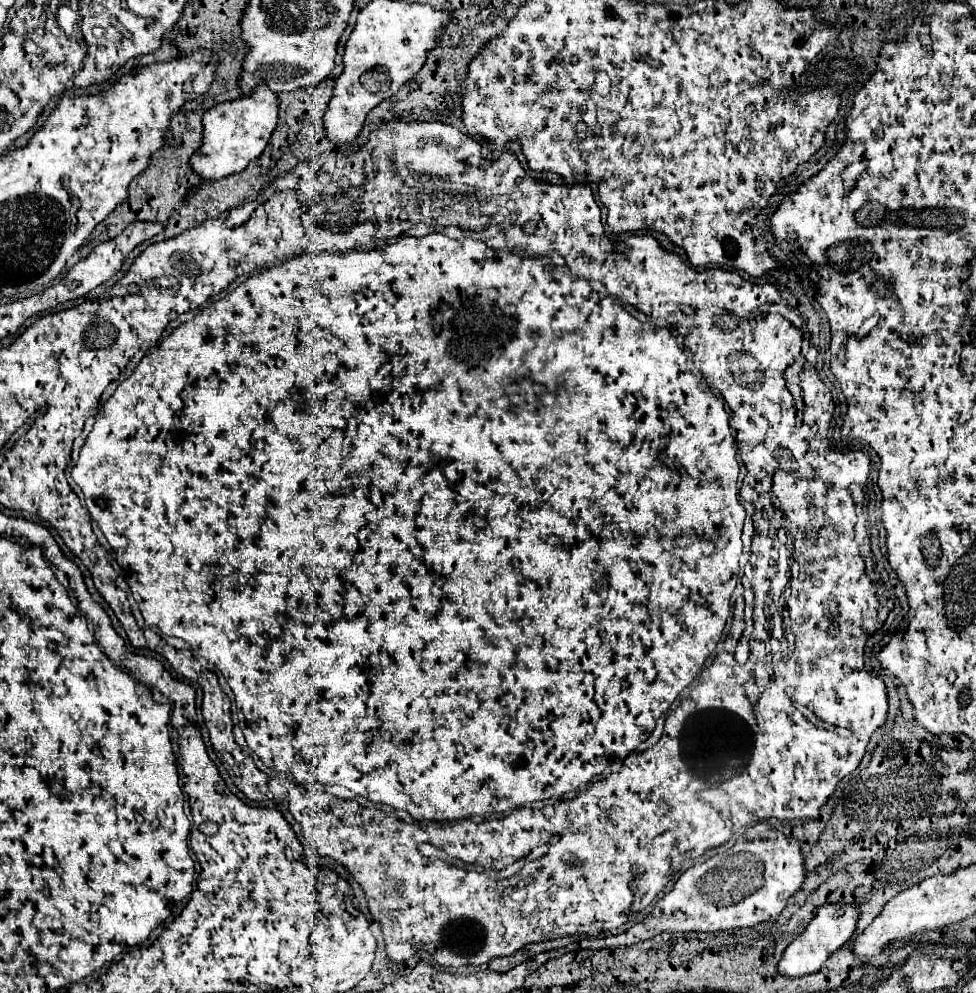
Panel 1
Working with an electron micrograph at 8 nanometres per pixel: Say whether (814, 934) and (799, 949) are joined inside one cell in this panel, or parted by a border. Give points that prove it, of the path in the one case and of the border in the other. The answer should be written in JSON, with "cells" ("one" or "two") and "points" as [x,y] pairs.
{"cells":"one","points":[[807,943]]}

